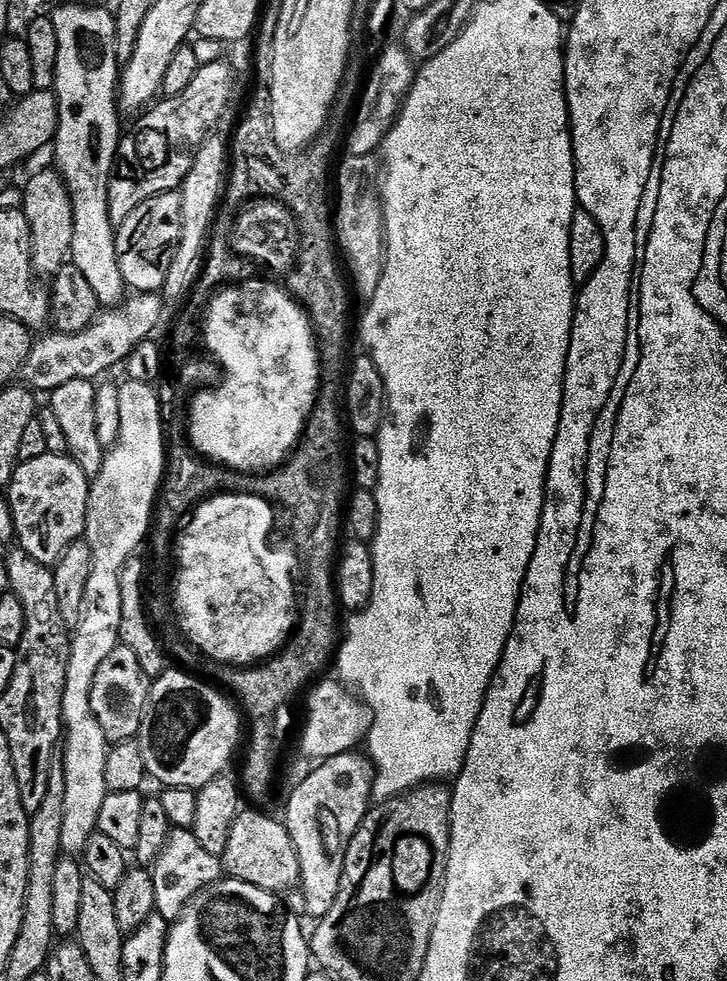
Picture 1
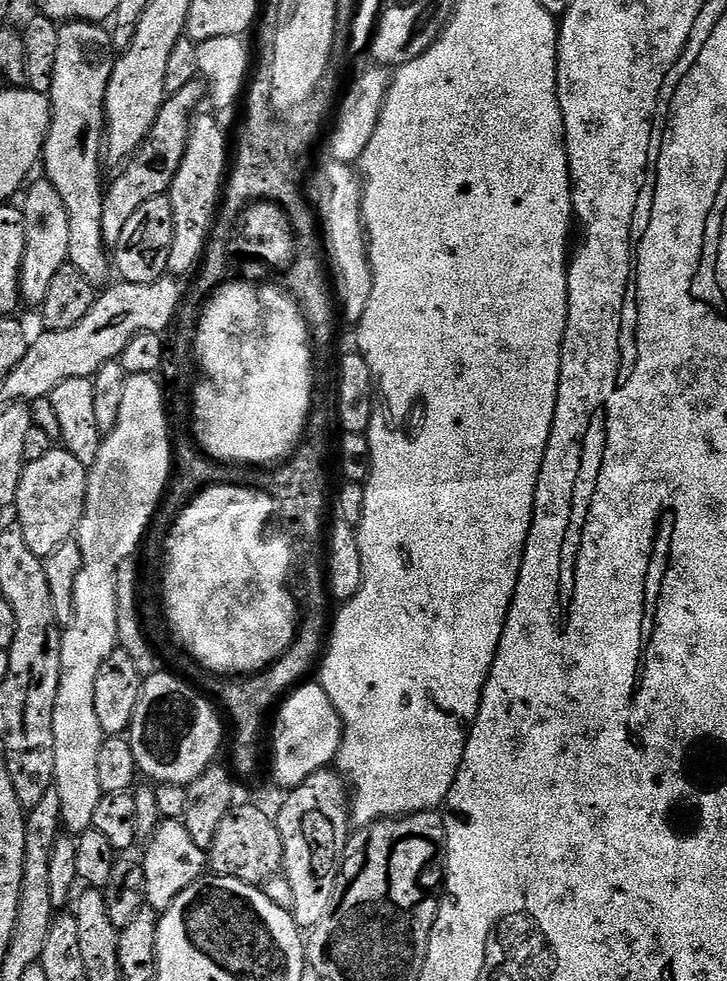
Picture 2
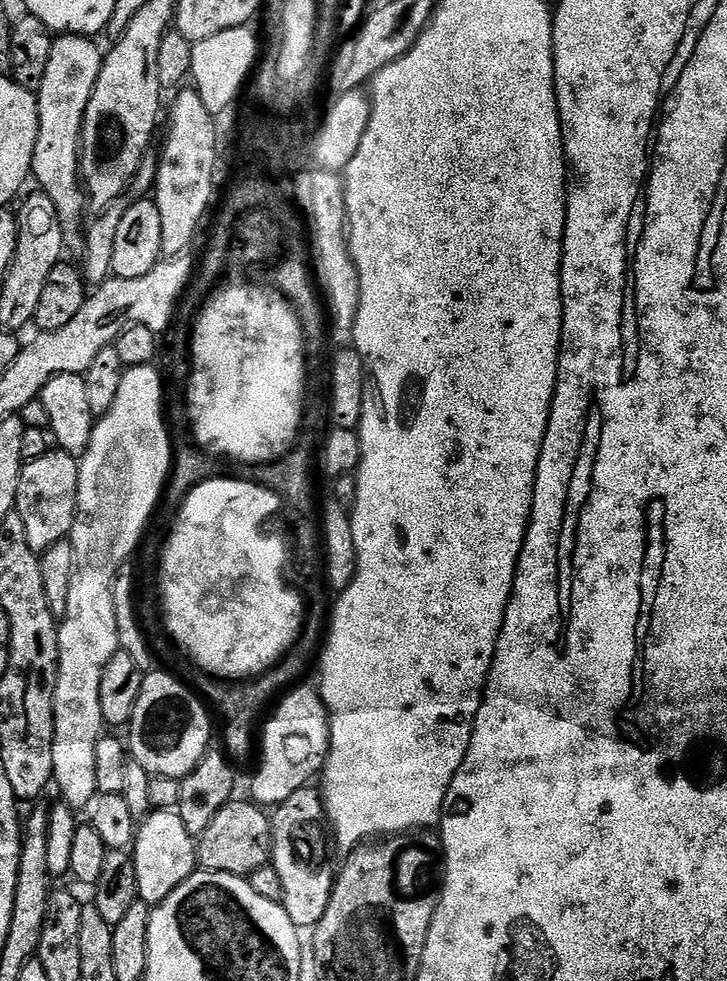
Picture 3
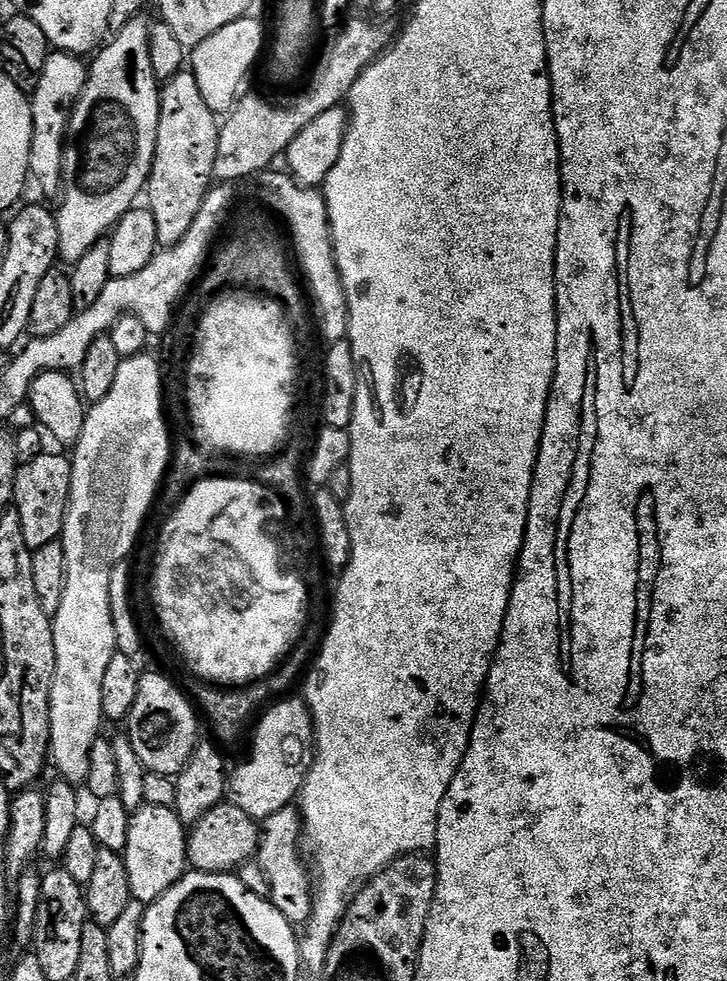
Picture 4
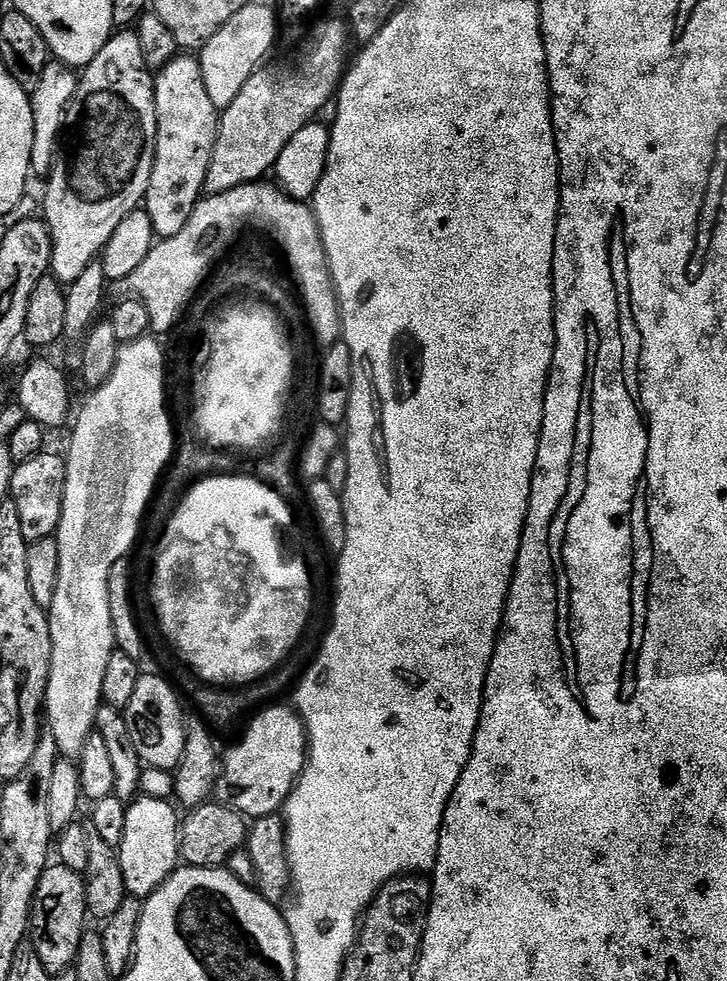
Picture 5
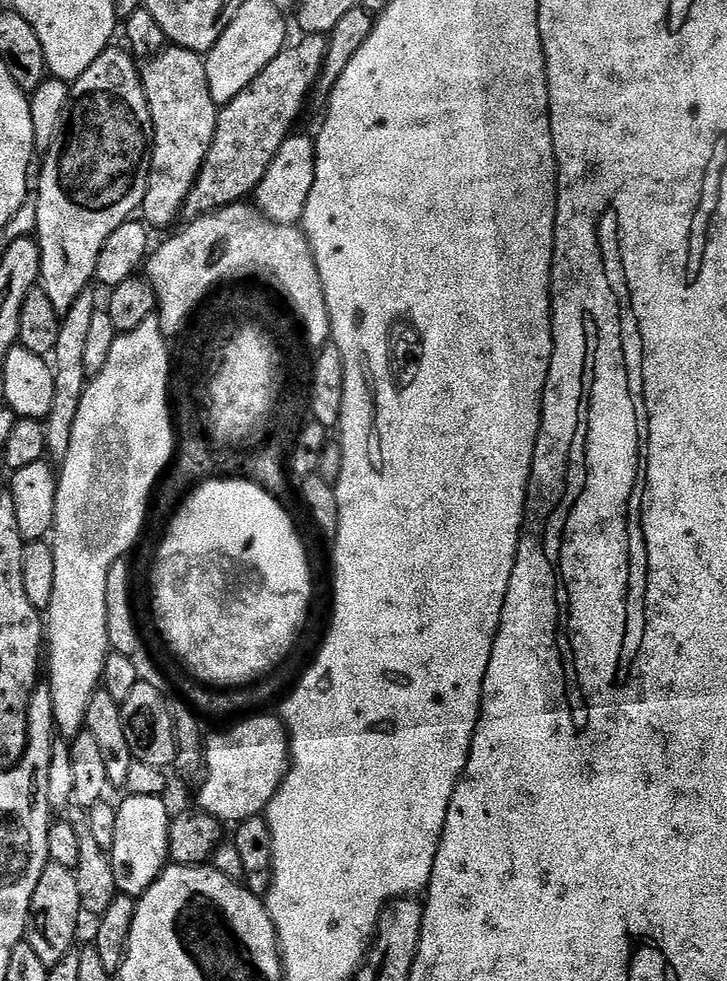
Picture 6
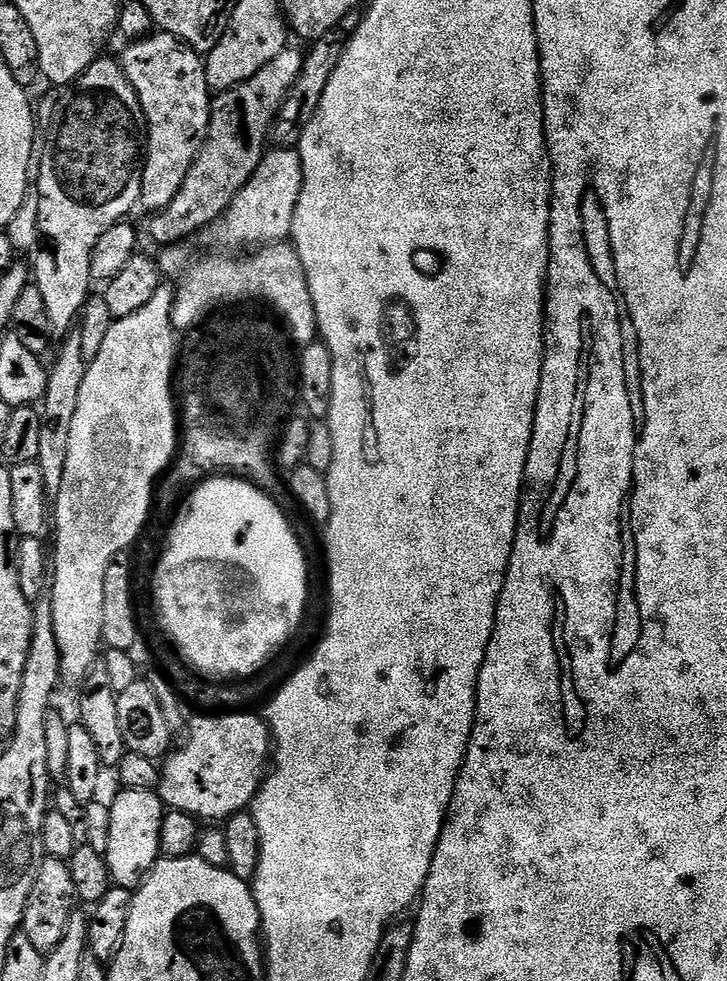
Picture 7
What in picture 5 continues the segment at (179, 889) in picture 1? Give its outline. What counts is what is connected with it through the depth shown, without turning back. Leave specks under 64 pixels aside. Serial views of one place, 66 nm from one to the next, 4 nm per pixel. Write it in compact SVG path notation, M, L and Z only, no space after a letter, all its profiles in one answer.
M140 796L128 804L126 834L118 849L118 859L125 880L125 890L132 898L153 896L172 877L181 863L180 822L177 809L169 801Z

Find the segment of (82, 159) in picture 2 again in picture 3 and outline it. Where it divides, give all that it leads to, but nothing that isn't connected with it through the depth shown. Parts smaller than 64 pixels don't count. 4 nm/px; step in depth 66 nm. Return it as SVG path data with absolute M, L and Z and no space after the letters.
M57 35L52 41L50 62L46 62L46 74L36 97L40 125L38 142L34 146L32 176L40 183L37 184L39 191L46 193L50 202L54 202L56 217L62 226L65 249L76 254L83 253L86 235L86 193L80 178L80 128L84 125L86 106L98 82L105 58L105 53L102 48L100 52L96 43L95 39L87 36Z

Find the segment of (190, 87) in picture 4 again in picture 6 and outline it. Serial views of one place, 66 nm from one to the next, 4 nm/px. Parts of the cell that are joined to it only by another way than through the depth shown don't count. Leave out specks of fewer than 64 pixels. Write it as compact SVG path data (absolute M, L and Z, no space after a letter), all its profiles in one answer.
M169 46L157 56L151 57L145 64L148 65L143 65L142 79L152 115L152 161L142 205L142 220L152 230L168 227L171 229L176 216L178 220L184 211L184 203L206 162L206 154L210 154L210 146L214 142L218 106L210 94L205 57L201 53Z

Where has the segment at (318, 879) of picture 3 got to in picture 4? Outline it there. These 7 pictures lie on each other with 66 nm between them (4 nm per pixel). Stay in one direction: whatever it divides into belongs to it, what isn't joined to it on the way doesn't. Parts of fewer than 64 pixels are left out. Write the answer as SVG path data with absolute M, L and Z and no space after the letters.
M295 807L278 810L278 814L263 821L260 833L258 863L268 880L268 890L272 905L294 926L307 924L312 916L312 894L310 891L310 872L300 861L302 849L302 817Z

